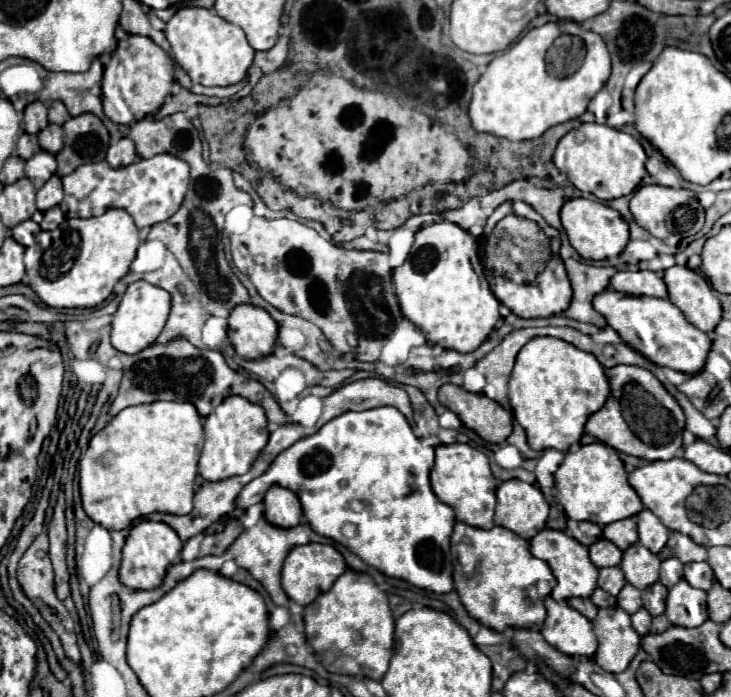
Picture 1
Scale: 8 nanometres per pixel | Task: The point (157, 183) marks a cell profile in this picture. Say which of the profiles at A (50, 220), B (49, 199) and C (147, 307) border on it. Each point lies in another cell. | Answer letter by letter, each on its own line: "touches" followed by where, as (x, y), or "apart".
A: touches (62, 211)
B: touches (63, 191)
C: apart

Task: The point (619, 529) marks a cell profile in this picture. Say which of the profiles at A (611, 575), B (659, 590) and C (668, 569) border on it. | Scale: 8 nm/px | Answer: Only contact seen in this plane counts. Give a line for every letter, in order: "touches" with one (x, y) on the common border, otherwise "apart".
A: apart
B: apart
C: apart

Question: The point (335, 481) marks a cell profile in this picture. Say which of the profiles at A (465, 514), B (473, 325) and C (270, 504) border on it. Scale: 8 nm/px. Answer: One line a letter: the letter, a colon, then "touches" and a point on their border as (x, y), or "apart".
A: touches (438, 497)
B: apart
C: touches (292, 492)

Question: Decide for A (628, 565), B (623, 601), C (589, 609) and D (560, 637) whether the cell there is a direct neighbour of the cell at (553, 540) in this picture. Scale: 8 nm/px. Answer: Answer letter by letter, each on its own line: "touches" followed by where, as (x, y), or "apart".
A: apart
B: apart
C: touches (577, 597)
D: touches (556, 600)

